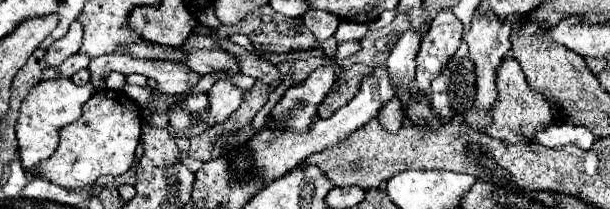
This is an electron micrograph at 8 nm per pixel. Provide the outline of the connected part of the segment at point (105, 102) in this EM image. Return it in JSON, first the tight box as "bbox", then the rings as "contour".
{"bbox":[31,88,141,190],"contour":[[[99,88],[93,98],[85,102],[81,118],[61,128],[59,148],[53,152],[53,156],[41,162],[41,170],[35,170],[31,174],[67,190],[93,186],[99,176],[121,176],[133,166],[139,136],[141,108],[125,92]]]}

